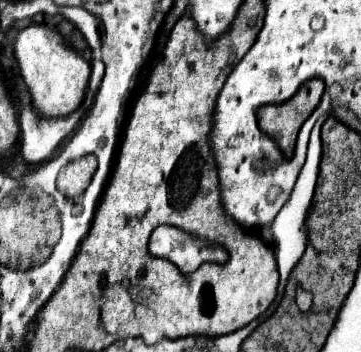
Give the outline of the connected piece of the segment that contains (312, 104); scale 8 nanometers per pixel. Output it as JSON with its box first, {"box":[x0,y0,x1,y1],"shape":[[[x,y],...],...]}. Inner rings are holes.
{"box":[257,80,325,158],"shape":[[[309,80],[299,88],[299,92],[287,104],[263,106],[259,110],[259,114],[257,114],[259,116],[259,128],[269,138],[273,138],[275,134],[281,136],[277,140],[277,146],[285,158],[293,156],[297,134],[299,134],[303,122],[319,106],[323,90],[325,90],[325,84],[321,80]]]}

